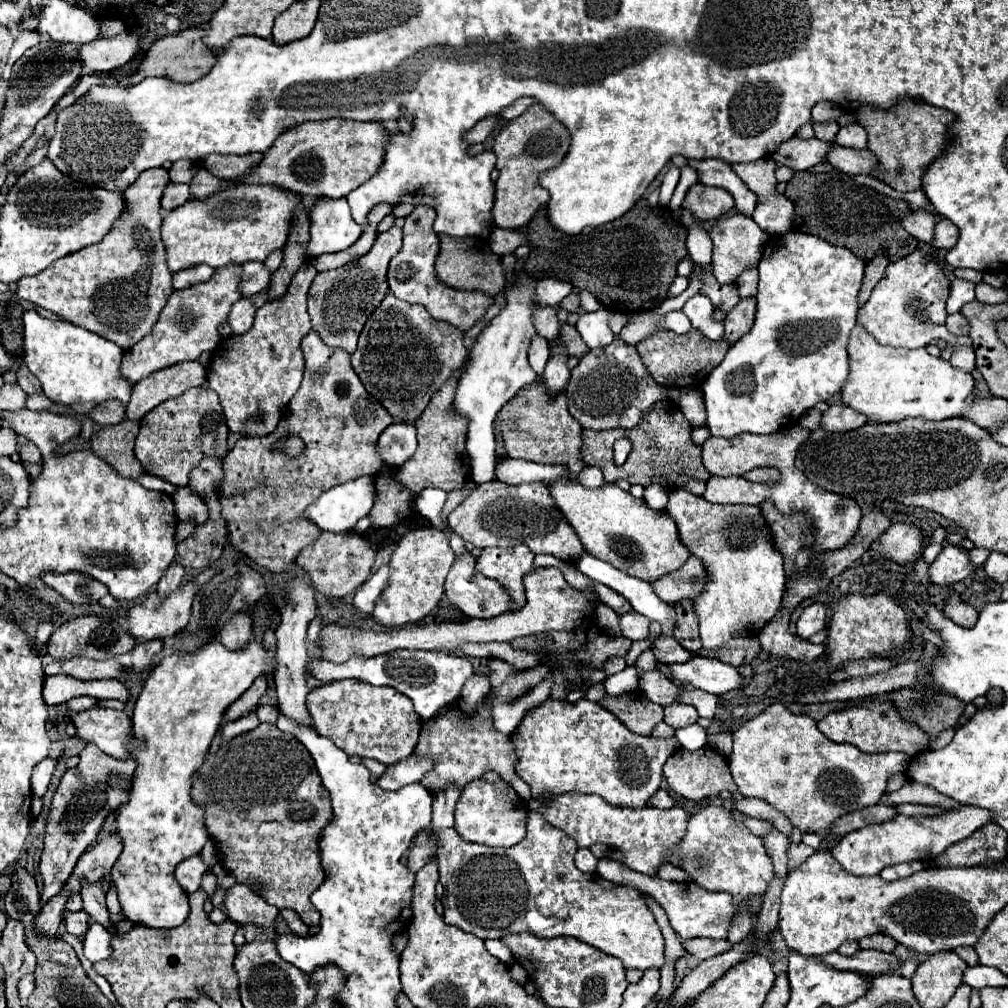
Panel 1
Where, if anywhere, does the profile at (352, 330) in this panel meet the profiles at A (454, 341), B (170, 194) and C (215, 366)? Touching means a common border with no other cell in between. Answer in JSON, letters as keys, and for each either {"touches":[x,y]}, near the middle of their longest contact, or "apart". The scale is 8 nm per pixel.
{"A":{"touches":[366,322]},"B":"apart","C":{"touches":[307,303]}}

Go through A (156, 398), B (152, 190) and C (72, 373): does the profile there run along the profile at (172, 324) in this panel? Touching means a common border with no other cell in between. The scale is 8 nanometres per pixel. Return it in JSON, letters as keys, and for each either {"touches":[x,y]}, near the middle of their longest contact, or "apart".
{"A":{"touches":[165,367]},"B":{"touches":[154,322]},"C":{"touches":[122,372]}}

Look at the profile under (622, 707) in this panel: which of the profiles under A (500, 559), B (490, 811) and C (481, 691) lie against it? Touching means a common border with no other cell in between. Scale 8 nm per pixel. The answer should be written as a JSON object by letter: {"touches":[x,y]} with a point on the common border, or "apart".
{"A":"apart","B":"apart","C":"apart"}

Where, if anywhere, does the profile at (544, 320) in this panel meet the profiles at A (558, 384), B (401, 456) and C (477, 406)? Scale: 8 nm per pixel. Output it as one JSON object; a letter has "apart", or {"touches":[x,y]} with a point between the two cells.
{"A":{"touches":[553,337]},"B":"apart","C":{"touches":[533,315]}}

